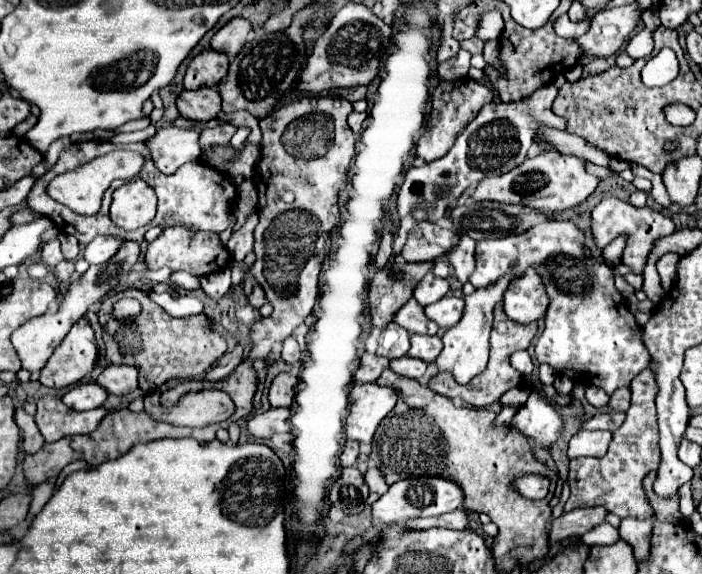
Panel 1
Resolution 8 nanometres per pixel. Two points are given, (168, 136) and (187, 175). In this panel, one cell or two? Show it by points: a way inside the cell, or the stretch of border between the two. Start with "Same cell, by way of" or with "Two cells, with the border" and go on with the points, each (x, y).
Two cells, with the border (146, 141), (157, 169), (163, 173), (176, 173), (185, 163), (199, 160)

